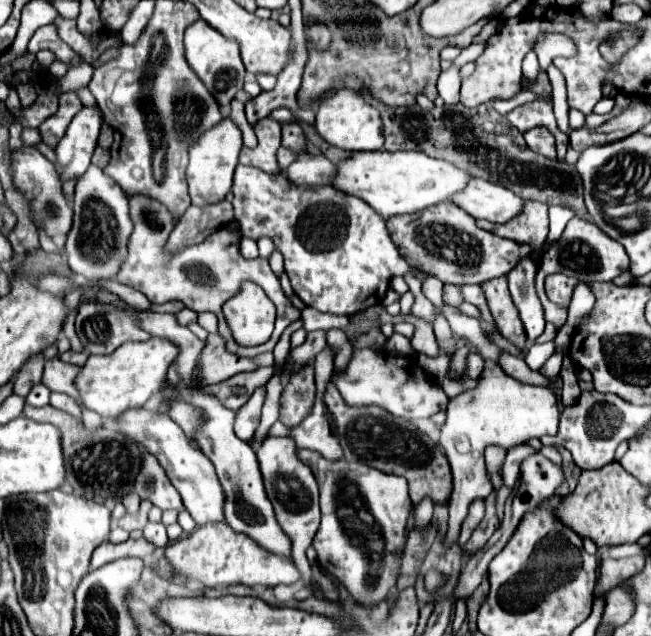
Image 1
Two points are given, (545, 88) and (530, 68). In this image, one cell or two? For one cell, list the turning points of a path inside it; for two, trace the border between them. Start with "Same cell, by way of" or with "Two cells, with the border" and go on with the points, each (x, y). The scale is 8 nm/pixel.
Two cells, with the border (523, 79), (526, 79), (528, 82), (531, 83), (535, 82), (538, 79), (538, 76), (541, 74), (541, 71)

